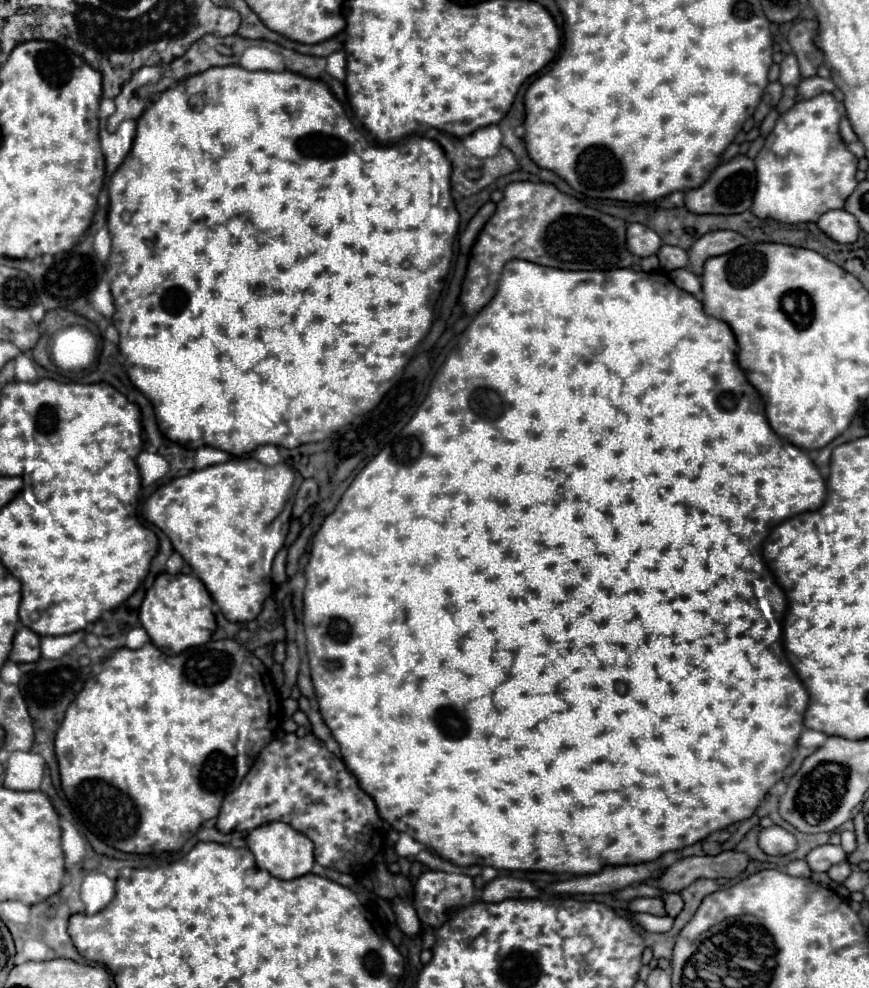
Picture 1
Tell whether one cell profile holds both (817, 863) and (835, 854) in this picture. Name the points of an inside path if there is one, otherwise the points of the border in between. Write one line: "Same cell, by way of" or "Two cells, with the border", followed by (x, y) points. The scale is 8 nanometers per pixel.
Same cell, by way of (812, 859)

